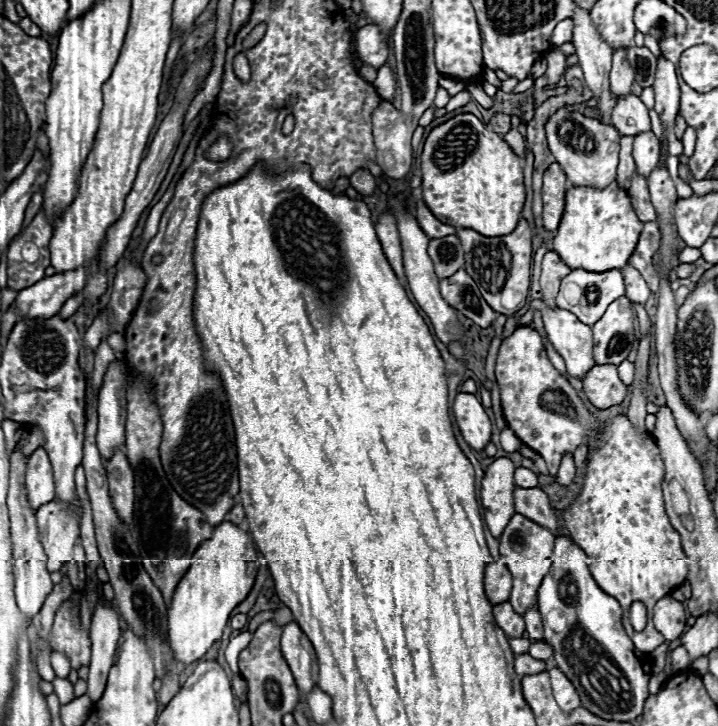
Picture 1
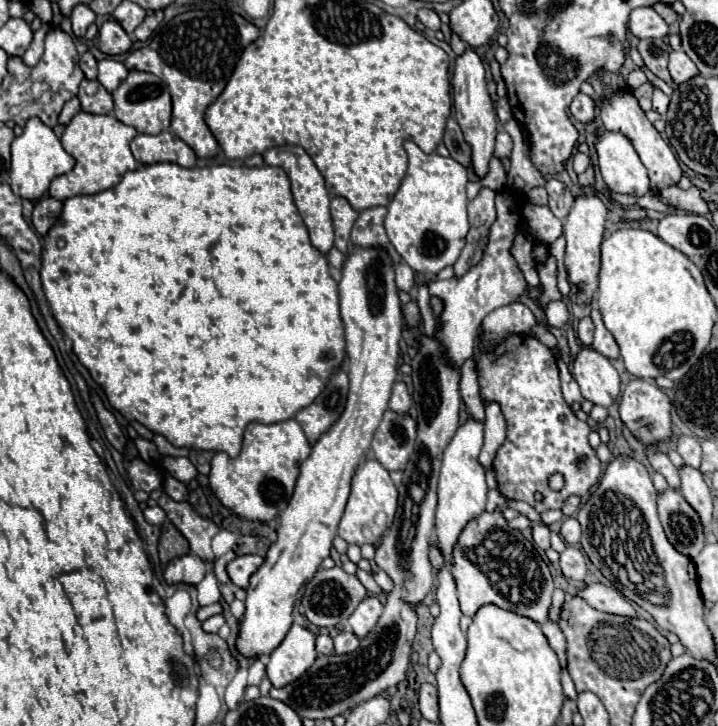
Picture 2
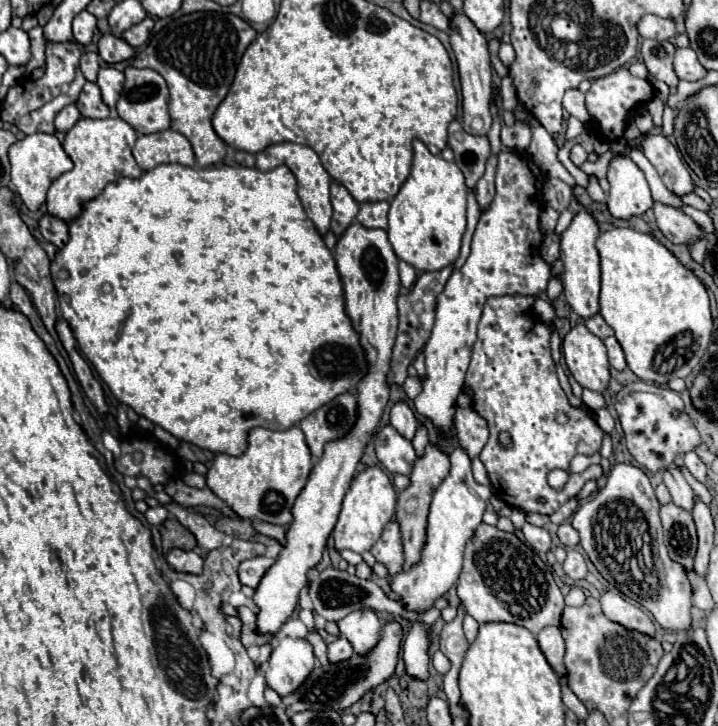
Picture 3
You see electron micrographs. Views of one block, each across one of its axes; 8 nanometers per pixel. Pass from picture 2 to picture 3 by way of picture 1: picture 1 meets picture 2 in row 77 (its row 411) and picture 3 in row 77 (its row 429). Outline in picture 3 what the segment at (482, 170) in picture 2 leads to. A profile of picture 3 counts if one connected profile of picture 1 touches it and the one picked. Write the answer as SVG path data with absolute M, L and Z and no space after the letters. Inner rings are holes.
M456 14L450 20L450 44L458 62L458 76L462 84L462 126L474 136L486 136L492 126L490 114L490 90L492 90L492 66L488 56L488 42L482 32L464 16Z

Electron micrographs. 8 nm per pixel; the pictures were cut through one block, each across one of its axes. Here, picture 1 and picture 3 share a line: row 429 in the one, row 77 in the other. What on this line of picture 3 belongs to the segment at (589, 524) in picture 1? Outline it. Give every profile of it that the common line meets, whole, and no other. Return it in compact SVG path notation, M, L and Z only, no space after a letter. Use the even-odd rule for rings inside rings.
M618 68L612 74L604 76L604 78L596 78L590 86L590 90L586 92L586 106L590 110L590 114L594 116L596 124L594 128L600 132L598 136L604 140L616 140L624 134L626 128L626 120L630 116L630 112L636 106L642 106L644 102L648 102L654 96L654 88L648 80L642 78L634 78L628 68Z

